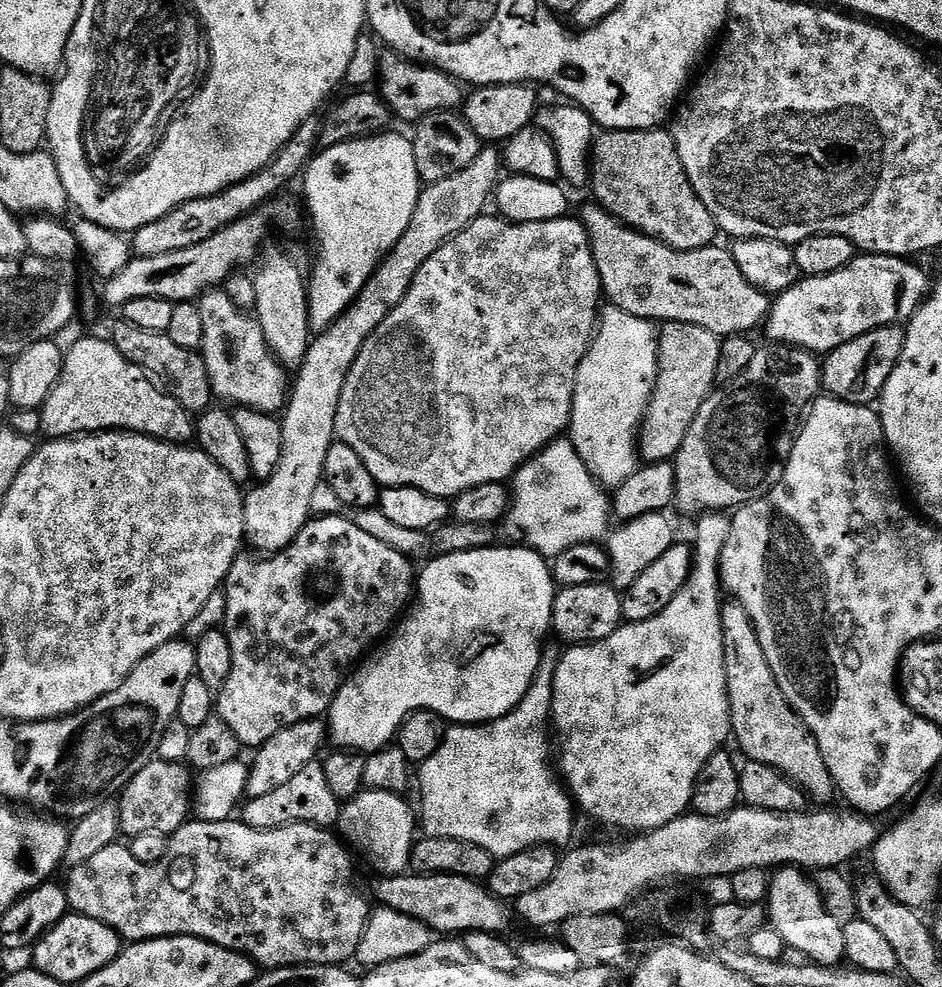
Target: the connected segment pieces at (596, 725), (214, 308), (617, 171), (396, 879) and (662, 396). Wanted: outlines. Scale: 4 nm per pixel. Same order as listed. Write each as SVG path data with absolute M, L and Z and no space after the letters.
M710 512L695 521L696 544L694 543L694 559L692 573L678 594L654 618L646 618L633 624L621 623L620 629L610 638L599 640L593 644L578 644L569 647L561 655L558 670L554 674L552 687L552 718L554 740L560 743L558 748L558 772L562 777L577 809L580 808L592 820L605 824L608 828L625 828L628 834L647 834L656 828L674 822L679 816L689 811L692 802L692 791L710 758L715 752L721 751L724 744L729 743L732 736L732 719L730 718L730 702L726 690L726 666L724 665L724 647L722 646L722 585L718 575L720 570L720 555L724 549L726 538L730 534L731 519L727 515Z
M223 290L203 293L198 303L202 310L202 346L198 351L206 362L206 374L210 374L213 397L236 408L283 413L288 403L290 376L270 350L255 315L239 308Z
M663 127L645 128L634 132L601 131L592 145L591 190L596 195L593 196L595 203L606 209L612 216L618 217L623 224L679 252L707 248L715 241L712 239L718 236L714 214L706 210L706 202L702 202L694 186L690 186L690 178L686 178L682 158L678 158L678 146L674 142L671 131Z
M401 874L377 879L376 896L383 907L410 915L436 934L467 934L469 932L507 933L514 921L514 912L505 901L488 891L481 881L450 874Z
M667 322L659 329L656 342L658 350L656 381L638 433L638 456L644 464L663 464L671 461L678 454L682 442L686 442L686 434L698 410L702 410L702 402L706 402L706 398L717 387L716 371L720 341L721 337L715 336L710 330L702 330L702 326L690 326L686 322Z

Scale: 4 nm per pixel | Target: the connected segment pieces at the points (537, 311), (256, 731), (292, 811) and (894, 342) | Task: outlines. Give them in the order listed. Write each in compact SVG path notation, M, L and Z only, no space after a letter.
M496 214L480 216L470 222L466 230L450 238L446 246L426 258L426 266L418 270L406 298L402 298L398 306L390 310L386 322L382 322L382 326L370 334L366 346L362 346L344 383L342 402L338 402L336 434L339 443L354 446L358 458L366 462L366 470L370 470L370 474L374 474L376 481L385 488L414 486L432 496L455 498L459 492L474 486L507 481L530 457L537 456L548 444L553 444L567 433L568 423L572 420L574 378L596 334L601 311L602 289L598 266L594 266L590 238L579 219L561 218L514 224Z
M342 515L309 519L308 525L296 535L294 542L290 542L290 546L286 546L280 552L251 555L237 556L223 582L222 593L226 598L226 614L222 628L228 633L228 641L234 654L234 666L230 669L230 678L226 678L226 686L222 686L216 696L214 712L222 722L226 722L226 726L230 726L230 730L234 730L234 738L238 738L241 746L245 749L258 750L263 744L270 742L270 738L274 738L274 734L295 724L300 724L304 720L323 717L327 713L328 709L332 707L340 685L348 679L350 673L357 667L358 661L369 651L367 648L379 636L387 637L390 629L401 619L402 613L409 607L414 596L414 568L412 572L413 561L409 557L404 556L398 550L391 549L383 542L378 542L373 535L366 534L354 522L345 520Z
M313 762L302 766L302 770L298 770L298 774L290 778L290 782L278 786L278 790L270 790L270 794L251 797L239 809L238 816L243 824L254 830L270 830L287 824L313 824L319 828L332 830L336 828L341 807L341 801L337 800L334 790L330 790L330 782L326 782L323 763Z
M891 324L870 330L827 353L822 360L823 391L829 397L851 404L875 405L884 392L890 374L894 374L894 366L898 366L898 358L902 358L904 334L903 327Z

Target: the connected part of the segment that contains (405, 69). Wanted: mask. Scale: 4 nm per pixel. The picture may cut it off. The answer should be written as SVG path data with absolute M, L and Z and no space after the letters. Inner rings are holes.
M391 50L385 51L380 58L378 95L393 117L411 122L418 122L435 112L459 109L466 99L465 89L456 77L430 64L407 60Z

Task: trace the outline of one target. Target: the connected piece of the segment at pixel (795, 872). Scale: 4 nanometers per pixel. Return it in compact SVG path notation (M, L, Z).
M785 866L771 877L766 897L771 927L782 934L785 945L802 950L811 963L835 968L844 960L841 921L828 913L815 883L804 876L801 869Z

